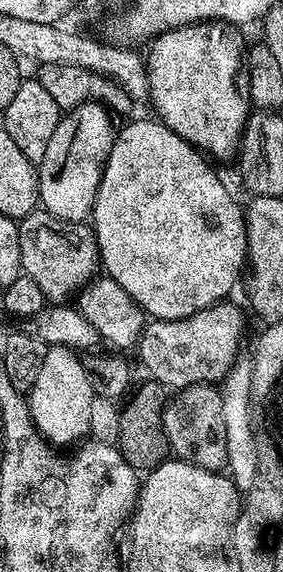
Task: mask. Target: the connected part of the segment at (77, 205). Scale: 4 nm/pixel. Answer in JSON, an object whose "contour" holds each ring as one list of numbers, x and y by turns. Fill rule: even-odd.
{"contour":[[84,102,61,117,46,156,38,163,40,171,39,205,55,218,67,222,83,222,92,213,92,205,102,180,106,160,112,151,118,130,112,127,113,115,99,102]]}

